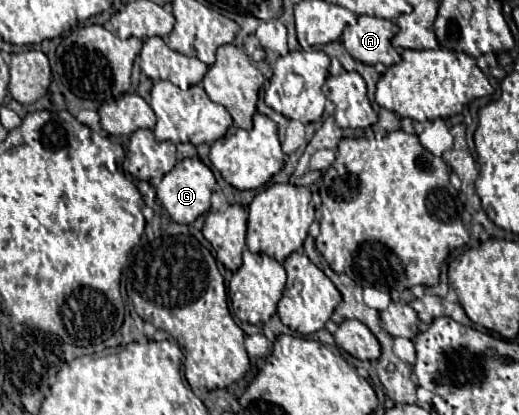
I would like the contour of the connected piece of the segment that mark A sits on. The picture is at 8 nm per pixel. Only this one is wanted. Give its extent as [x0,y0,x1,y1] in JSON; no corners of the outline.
[341,16,401,66]

